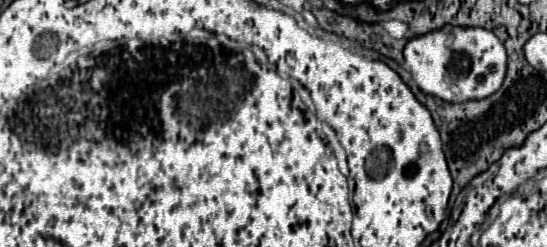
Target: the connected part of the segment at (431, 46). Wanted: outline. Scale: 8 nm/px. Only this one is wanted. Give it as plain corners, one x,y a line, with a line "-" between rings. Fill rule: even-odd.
443,27
423,37
415,37
405,45
405,63
417,87
425,95
433,95
447,103
465,103
491,97
505,79
507,51
493,31
471,27

